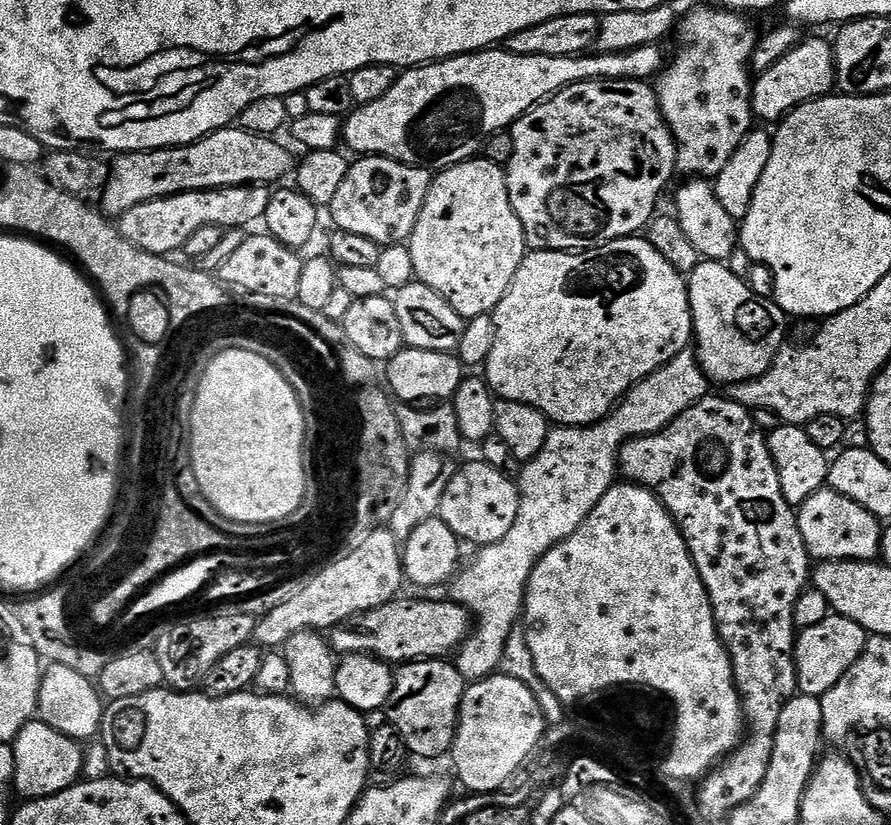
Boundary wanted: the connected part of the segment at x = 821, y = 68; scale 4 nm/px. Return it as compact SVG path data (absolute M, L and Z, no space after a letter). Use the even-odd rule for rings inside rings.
M801 39L782 59L774 62L770 70L759 73L752 86L752 114L757 121L779 122L792 109L811 100L819 100L836 88L836 63L833 45L824 40Z

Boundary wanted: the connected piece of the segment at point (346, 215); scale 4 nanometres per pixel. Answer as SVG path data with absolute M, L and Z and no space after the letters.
M364 156L351 165L330 205L335 227L342 232L362 234L381 246L407 241L418 222L433 177L429 169L412 168L385 156Z

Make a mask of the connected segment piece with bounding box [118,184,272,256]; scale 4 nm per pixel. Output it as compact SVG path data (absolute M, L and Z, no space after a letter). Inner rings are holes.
M243 184L237 188L209 188L206 192L183 192L150 202L142 202L132 210L126 210L118 217L120 232L134 246L155 256L179 253L186 238L202 226L218 226L222 229L243 228L248 224L263 221L266 206L272 192L259 184Z

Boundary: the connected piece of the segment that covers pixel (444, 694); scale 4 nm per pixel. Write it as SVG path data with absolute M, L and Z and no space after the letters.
M447 659L414 660L399 665L393 675L386 720L400 737L401 745L424 760L432 760L443 752L445 755L456 733L456 715L460 713L465 687L466 681Z

